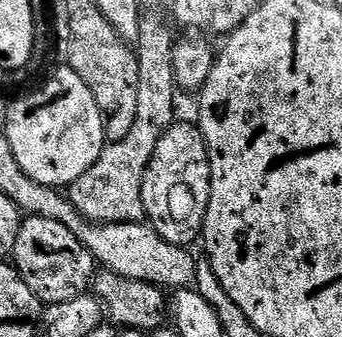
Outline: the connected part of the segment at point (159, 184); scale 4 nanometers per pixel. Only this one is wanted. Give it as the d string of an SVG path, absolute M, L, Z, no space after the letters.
M181 122L170 125L161 135L159 144L155 148L155 156L151 156L149 166L145 169L145 179L141 189L141 199L145 209L148 225L163 240L176 246L192 247L192 242L202 237L205 229L205 213L209 207L209 193L211 192L211 168L209 167L209 149L205 147L205 138L196 125L188 126Z

